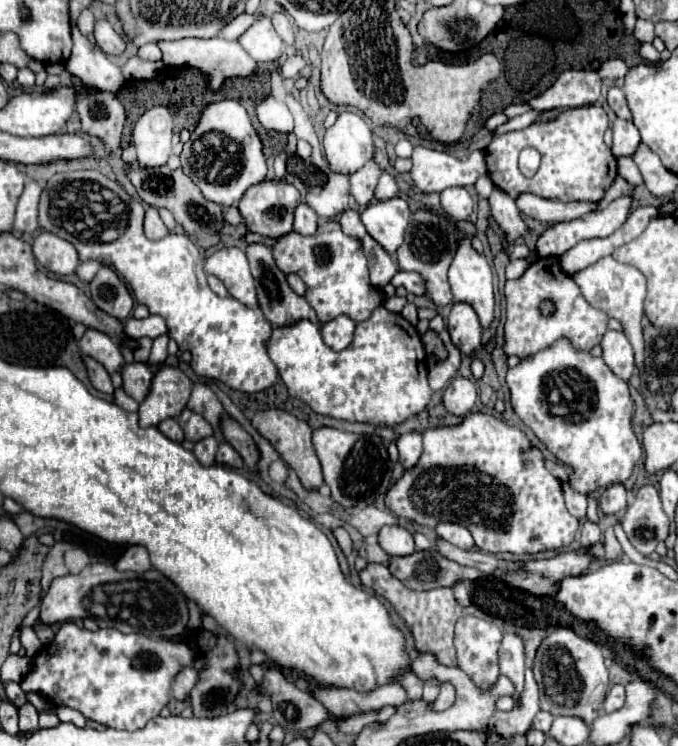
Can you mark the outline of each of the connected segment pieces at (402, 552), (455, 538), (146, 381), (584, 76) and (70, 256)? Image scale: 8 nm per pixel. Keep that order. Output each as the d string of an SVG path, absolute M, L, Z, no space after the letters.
M384 526L378 534L378 544L390 556L408 556L416 550L412 534L402 526Z
M442 522L438 524L436 528L436 534L442 536L442 540L458 546L458 548L464 548L464 550L470 550L474 546L474 540L472 540L472 534L462 526L462 524L452 524L452 522Z
M130 362L130 364L122 366L120 374L122 374L124 392L128 396L132 396L136 402L142 402L150 390L150 380L154 376L150 366L142 364L142 362Z
M566 70L562 76L534 100L528 100L532 110L560 110L594 104L600 96L600 76L594 70Z
M42 232L34 240L32 250L34 250L36 262L54 274L60 274L60 276L72 274L78 266L78 254L74 246L50 232Z

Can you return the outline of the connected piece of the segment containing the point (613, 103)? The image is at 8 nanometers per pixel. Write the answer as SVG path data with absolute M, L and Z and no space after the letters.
M612 86L608 90L608 106L614 110L614 114L618 118L626 118L626 120L632 120L632 114L628 110L628 104L626 104L626 98L624 98L624 92L618 88L618 86Z

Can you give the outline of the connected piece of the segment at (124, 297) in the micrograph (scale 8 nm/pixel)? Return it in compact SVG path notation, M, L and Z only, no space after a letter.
M102 266L90 282L90 294L100 310L118 320L126 320L130 316L130 310L134 308L128 288L108 266Z

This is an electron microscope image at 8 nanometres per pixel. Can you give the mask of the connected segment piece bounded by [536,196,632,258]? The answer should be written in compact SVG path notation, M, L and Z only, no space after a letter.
M620 196L612 200L604 210L592 210L582 218L570 222L556 222L548 226L536 242L538 256L562 256L580 240L610 236L624 224L630 208L632 196Z

